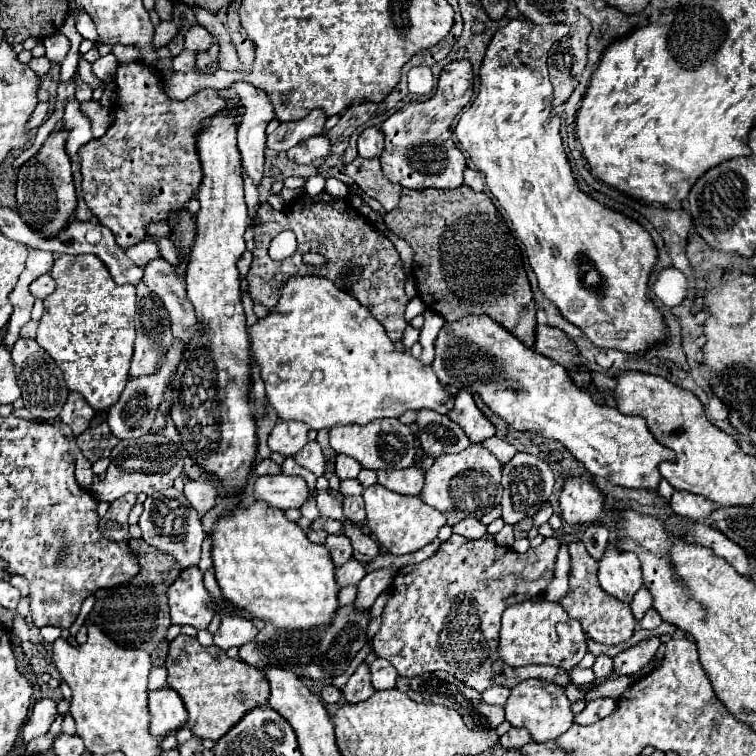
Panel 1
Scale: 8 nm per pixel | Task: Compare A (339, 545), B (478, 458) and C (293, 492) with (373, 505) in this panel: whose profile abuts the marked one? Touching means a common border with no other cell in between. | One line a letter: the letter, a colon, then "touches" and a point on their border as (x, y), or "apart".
A: apart
B: touches (433, 506)
C: apart

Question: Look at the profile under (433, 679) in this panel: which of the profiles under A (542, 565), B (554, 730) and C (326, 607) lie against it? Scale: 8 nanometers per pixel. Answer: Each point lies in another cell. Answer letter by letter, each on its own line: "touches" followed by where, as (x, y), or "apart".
A: touches (446, 672)
B: touches (504, 713)
C: apart

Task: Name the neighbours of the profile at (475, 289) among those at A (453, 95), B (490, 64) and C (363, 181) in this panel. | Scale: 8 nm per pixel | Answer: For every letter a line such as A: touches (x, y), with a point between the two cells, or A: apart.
A: touches (432, 187)
B: touches (510, 226)
C: touches (398, 201)

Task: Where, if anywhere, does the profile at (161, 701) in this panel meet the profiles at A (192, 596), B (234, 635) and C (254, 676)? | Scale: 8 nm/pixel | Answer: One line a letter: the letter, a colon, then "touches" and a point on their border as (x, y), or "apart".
A: apart
B: apart
C: touches (181, 699)

